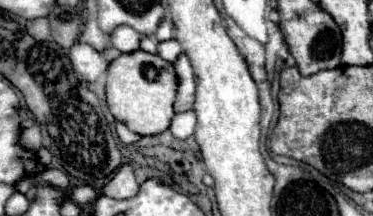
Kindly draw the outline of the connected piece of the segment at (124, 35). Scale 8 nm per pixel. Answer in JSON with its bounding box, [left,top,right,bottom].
[110,25,140,53]

